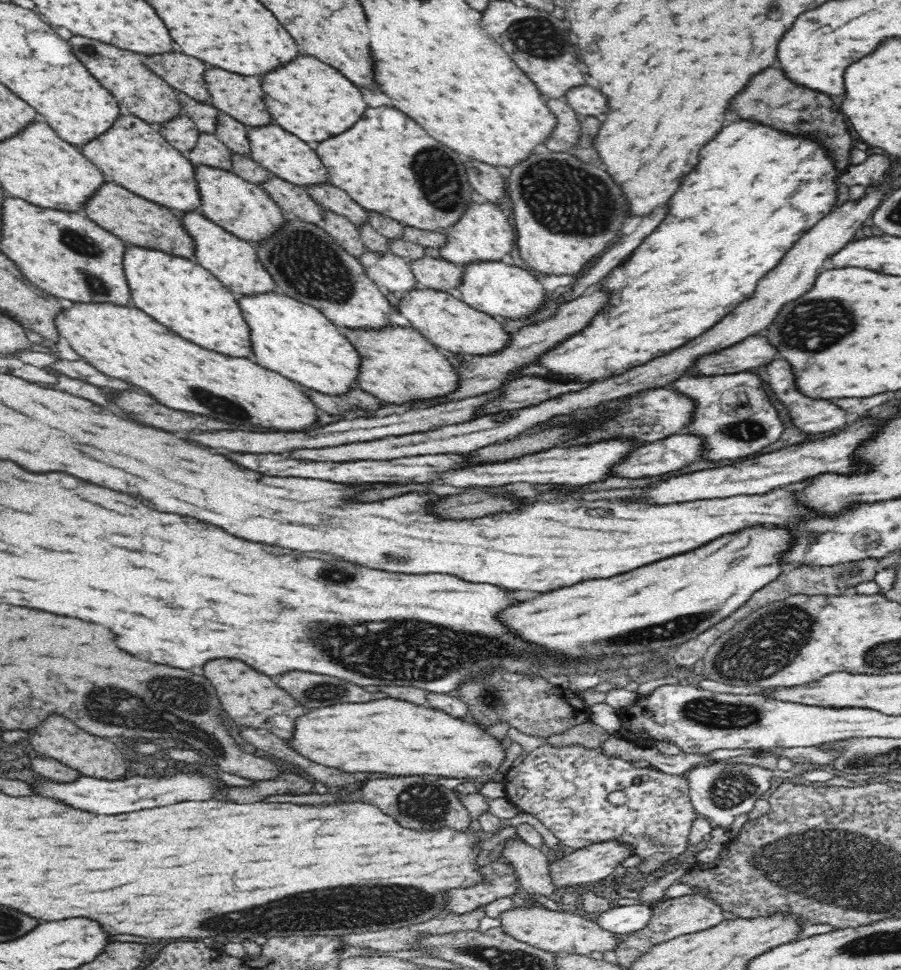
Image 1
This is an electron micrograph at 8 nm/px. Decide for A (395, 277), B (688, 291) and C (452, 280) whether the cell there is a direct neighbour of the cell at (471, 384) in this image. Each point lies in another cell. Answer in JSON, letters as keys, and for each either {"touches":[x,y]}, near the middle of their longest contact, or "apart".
{"A":"apart","B":{"touches":[570,335]},"C":"apart"}

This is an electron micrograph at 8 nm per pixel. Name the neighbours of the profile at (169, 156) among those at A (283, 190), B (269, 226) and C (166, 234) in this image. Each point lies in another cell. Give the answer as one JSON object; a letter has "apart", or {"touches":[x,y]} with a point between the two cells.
{"A":"apart","B":{"touches":[197,187]},"C":{"touches":[136,193]}}

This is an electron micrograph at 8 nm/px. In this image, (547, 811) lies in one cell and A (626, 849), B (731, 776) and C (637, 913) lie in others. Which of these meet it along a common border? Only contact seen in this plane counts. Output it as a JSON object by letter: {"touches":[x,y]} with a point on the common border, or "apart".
{"A":{"touches":[603,841]},"B":{"touches":[688,792]},"C":"apart"}

